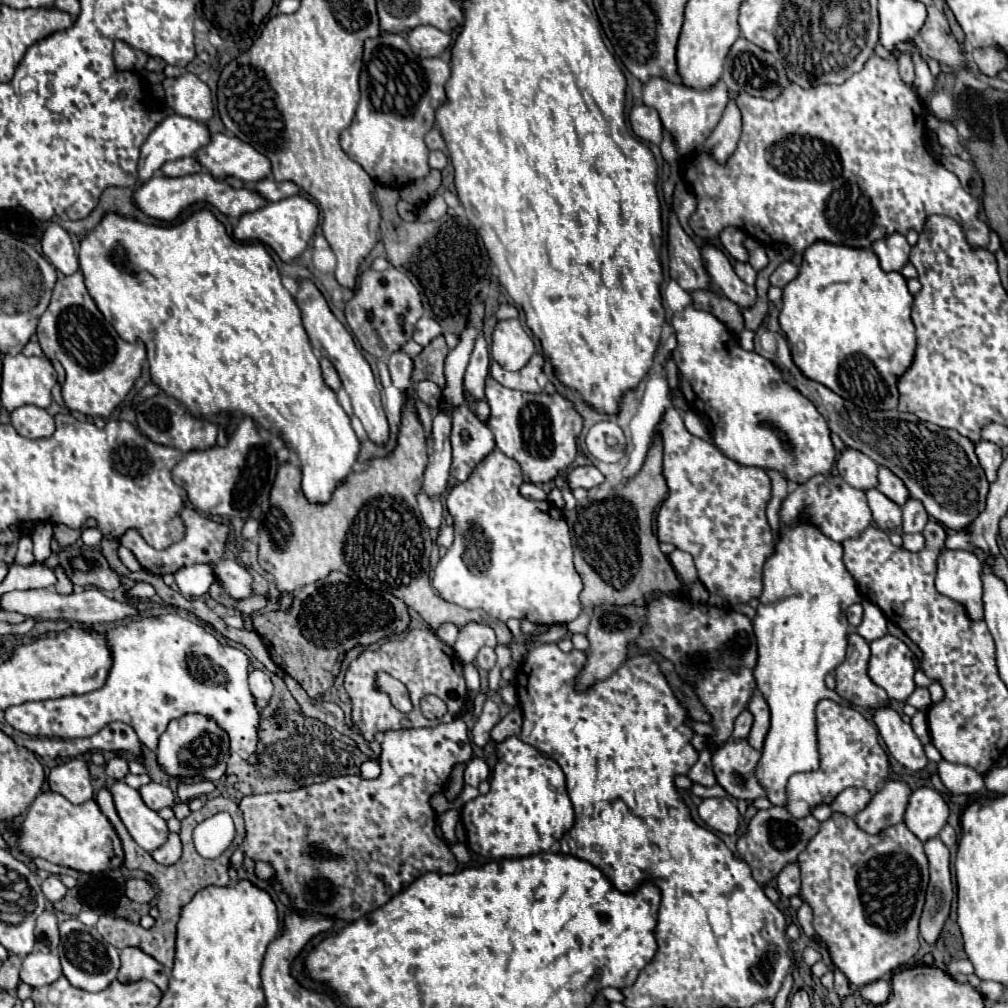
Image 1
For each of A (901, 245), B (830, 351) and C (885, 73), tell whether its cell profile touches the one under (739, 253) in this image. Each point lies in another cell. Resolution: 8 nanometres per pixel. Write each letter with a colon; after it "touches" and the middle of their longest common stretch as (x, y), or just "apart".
A: apart
B: apart
C: touches (736, 227)

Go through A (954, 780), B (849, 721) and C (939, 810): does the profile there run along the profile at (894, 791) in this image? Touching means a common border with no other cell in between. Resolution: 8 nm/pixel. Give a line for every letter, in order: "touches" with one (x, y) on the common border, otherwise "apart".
A: apart
B: touches (882, 786)
C: touches (906, 806)

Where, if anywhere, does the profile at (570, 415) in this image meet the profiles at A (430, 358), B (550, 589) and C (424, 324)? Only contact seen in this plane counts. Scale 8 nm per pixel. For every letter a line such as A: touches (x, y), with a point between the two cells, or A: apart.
A: apart
B: touches (513, 460)
C: apart

